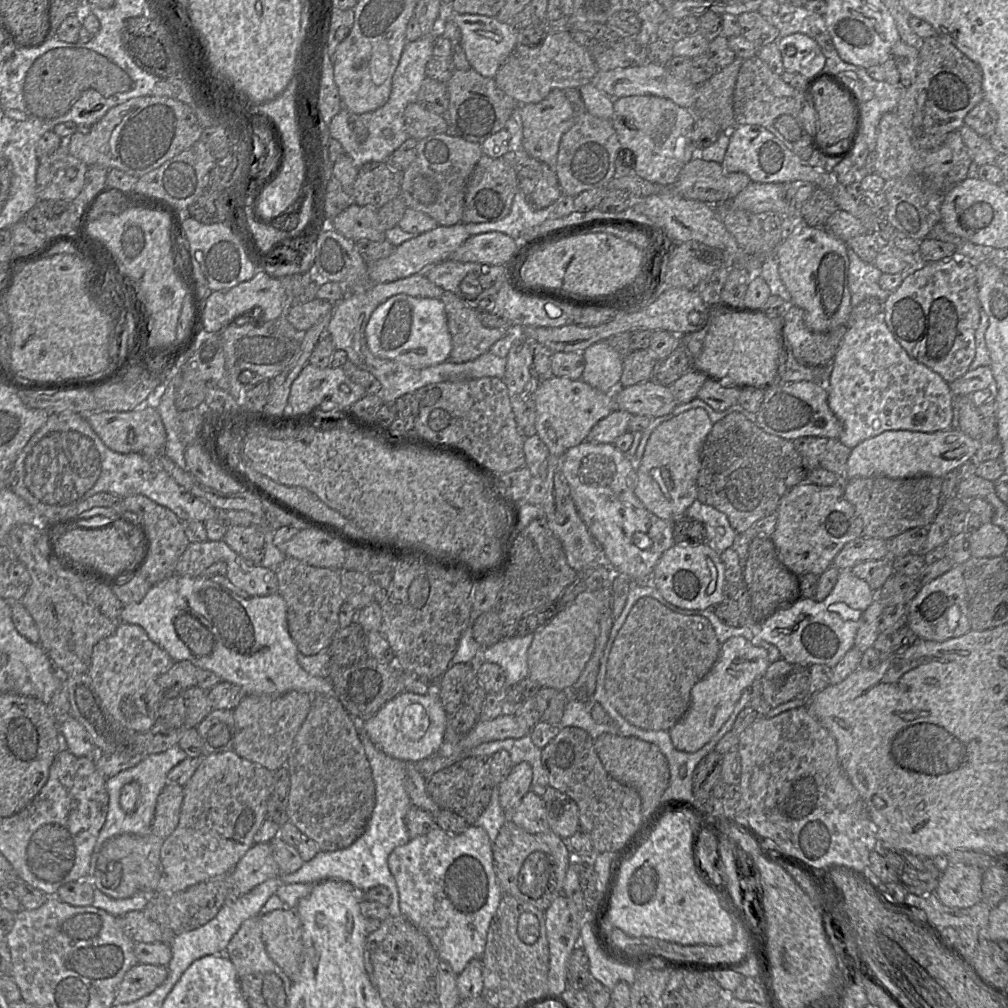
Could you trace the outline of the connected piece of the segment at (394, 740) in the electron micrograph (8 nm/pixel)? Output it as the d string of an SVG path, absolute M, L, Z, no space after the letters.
M436 691L425 695L402 692L361 722L361 729L380 751L406 763L416 763L436 754L444 741L449 716Z

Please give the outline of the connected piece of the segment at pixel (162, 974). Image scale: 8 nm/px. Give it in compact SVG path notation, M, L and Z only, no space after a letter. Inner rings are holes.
M137 964L124 975L115 995L114 1004L134 1002L159 987L167 978L166 966Z

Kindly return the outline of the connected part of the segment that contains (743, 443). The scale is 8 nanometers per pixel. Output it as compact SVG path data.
M730 413L712 425L701 452L697 478L697 499L724 513L737 533L743 533L760 519L776 512L782 497L794 486L808 482L810 469L793 441L769 434L741 413Z

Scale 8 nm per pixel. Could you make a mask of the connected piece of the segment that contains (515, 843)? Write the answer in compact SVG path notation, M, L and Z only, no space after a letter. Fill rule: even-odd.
M506 820L493 842L493 865L503 895L510 895L545 911L557 892L556 861L550 847L539 835L531 834Z

